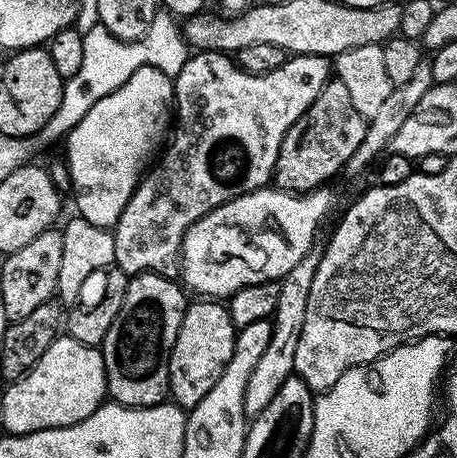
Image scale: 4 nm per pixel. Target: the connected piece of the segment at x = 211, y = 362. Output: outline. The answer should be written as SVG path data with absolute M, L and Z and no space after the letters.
M195 300L183 311L183 323L174 335L175 347L171 350L171 359L165 362L165 377L169 387L169 398L176 406L182 406L184 411L190 412L194 406L201 404L205 396L217 384L229 356L233 356L237 327L231 319L230 309L219 300Z

